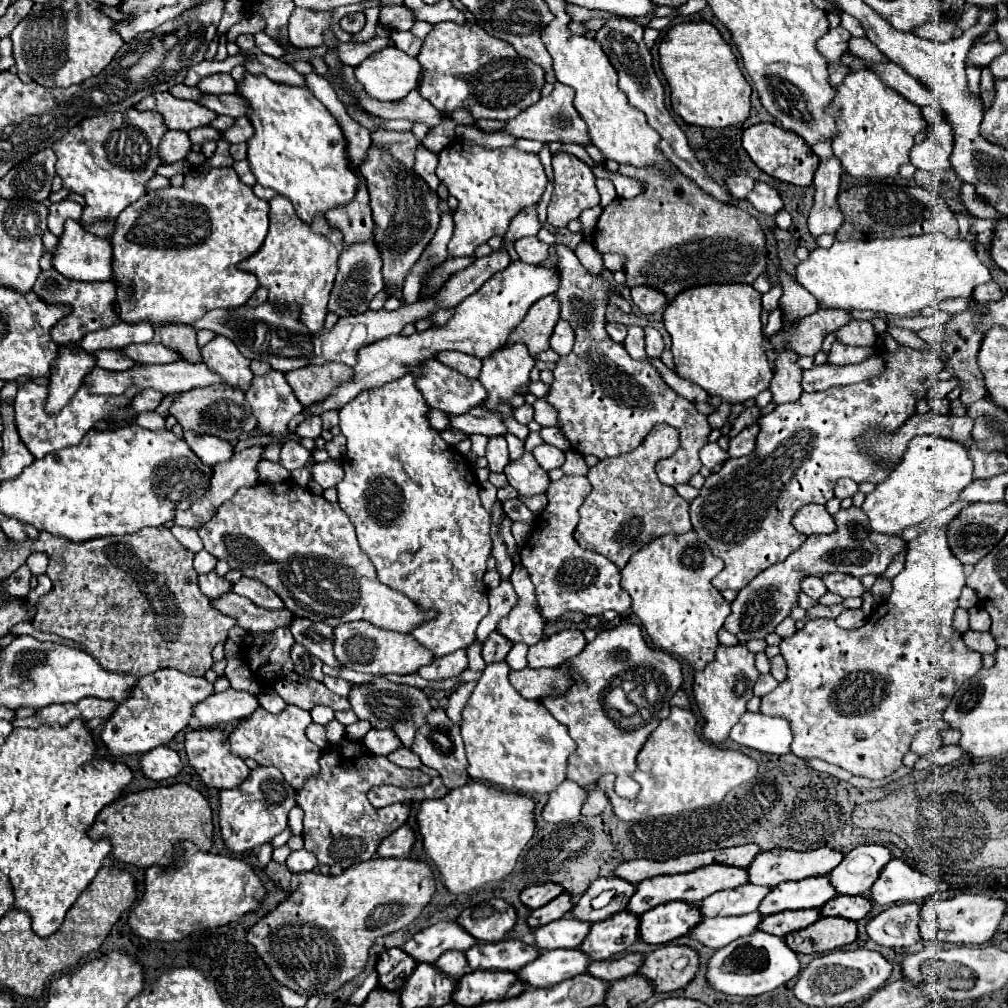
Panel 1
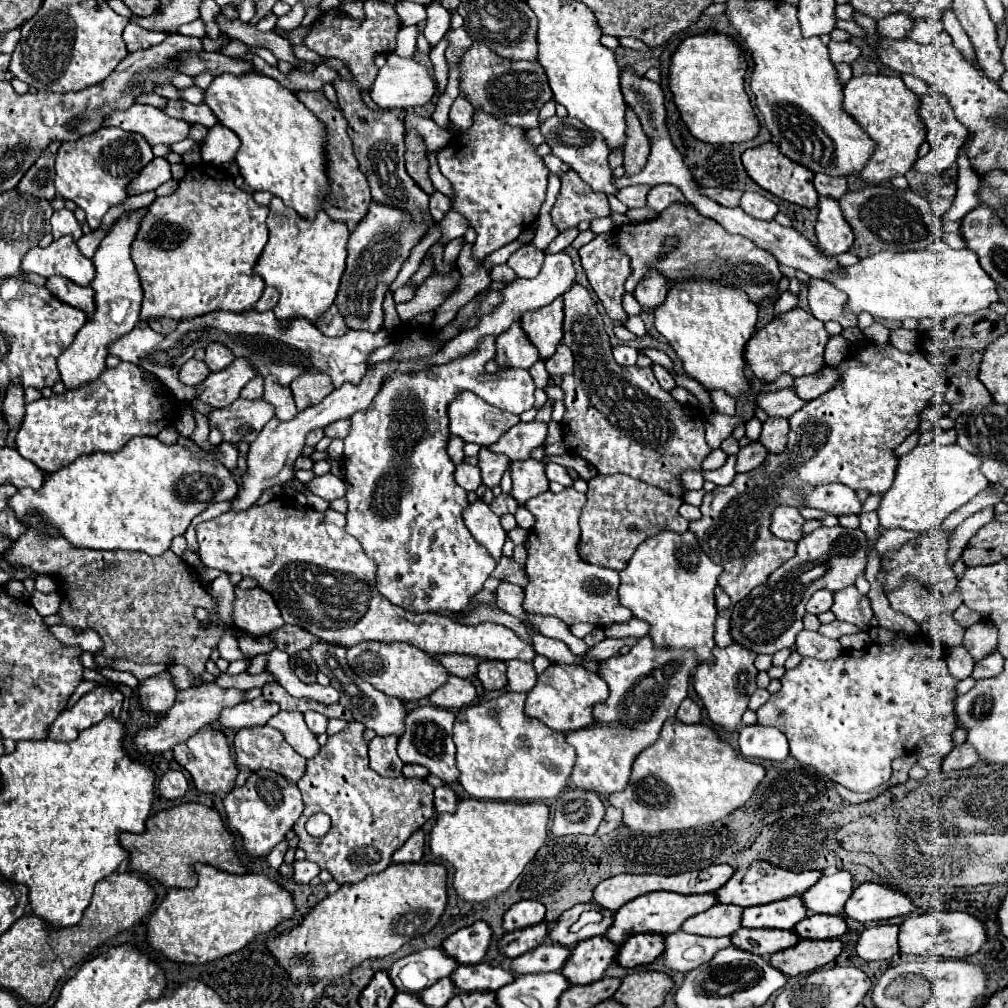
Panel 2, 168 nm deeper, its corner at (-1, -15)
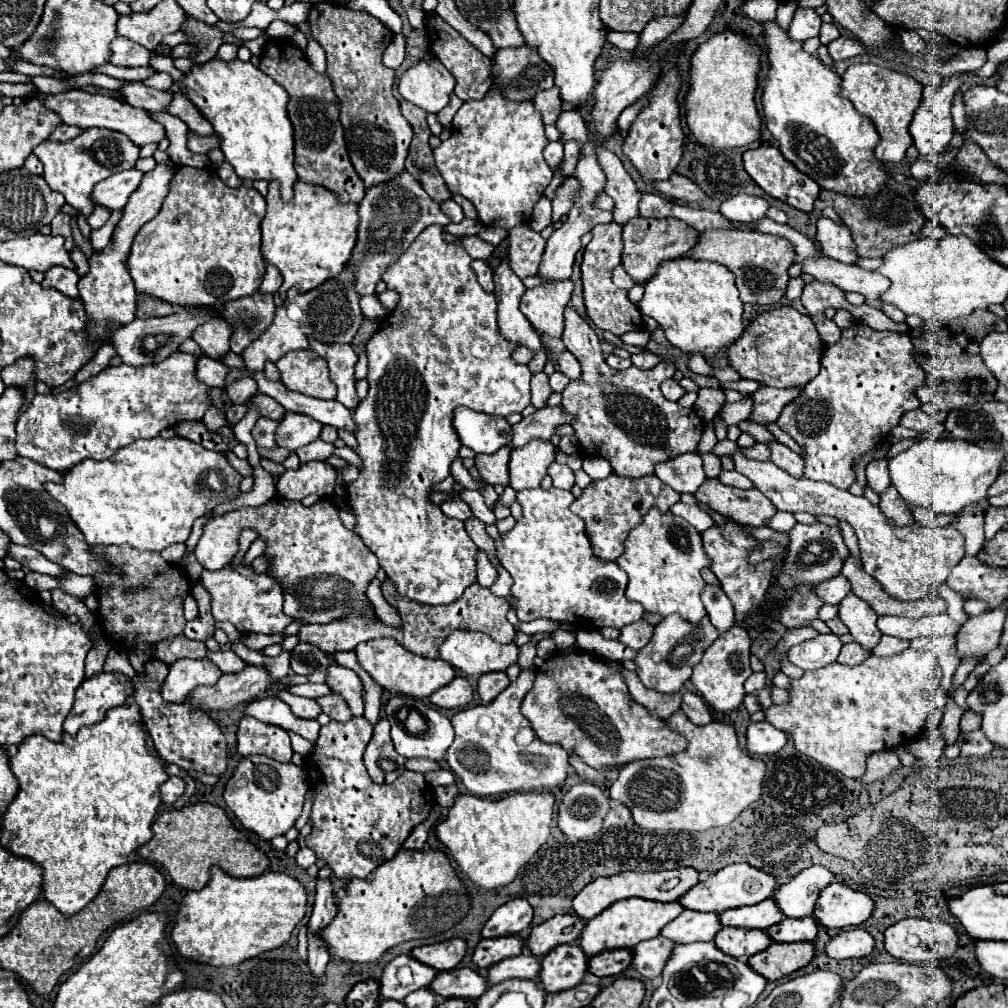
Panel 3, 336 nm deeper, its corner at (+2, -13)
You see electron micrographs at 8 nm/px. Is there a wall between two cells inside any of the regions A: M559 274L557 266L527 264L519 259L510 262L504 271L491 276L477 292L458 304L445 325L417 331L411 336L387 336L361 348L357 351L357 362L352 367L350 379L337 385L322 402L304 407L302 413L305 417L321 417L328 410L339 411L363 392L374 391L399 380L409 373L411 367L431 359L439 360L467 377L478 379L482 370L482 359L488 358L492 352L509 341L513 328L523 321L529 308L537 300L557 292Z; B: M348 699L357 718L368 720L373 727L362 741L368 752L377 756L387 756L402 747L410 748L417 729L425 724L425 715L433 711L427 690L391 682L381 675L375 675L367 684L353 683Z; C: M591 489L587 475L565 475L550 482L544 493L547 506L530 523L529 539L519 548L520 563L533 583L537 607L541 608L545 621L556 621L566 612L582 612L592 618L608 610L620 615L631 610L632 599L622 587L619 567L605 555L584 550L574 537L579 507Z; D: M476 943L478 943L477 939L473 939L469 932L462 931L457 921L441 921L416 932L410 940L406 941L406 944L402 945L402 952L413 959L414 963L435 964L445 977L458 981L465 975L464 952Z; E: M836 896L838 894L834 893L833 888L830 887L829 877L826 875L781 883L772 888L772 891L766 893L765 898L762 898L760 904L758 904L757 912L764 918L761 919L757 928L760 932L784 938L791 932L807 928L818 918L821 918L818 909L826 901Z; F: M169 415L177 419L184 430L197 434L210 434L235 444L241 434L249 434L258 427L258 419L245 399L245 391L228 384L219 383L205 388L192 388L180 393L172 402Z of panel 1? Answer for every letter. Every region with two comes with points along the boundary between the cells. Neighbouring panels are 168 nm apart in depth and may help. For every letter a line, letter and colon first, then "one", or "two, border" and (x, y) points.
A: two, border (436, 358), (441, 351), (457, 350), (476, 355), (481, 359)
B: two, border (373, 728), (388, 727), (398, 737), (403, 746)
C: one
D: two, border (463, 952), (460, 950), (445, 951), (435, 963)
E: two, border (817, 909), (789, 909), (777, 911), (764, 917)
F: one

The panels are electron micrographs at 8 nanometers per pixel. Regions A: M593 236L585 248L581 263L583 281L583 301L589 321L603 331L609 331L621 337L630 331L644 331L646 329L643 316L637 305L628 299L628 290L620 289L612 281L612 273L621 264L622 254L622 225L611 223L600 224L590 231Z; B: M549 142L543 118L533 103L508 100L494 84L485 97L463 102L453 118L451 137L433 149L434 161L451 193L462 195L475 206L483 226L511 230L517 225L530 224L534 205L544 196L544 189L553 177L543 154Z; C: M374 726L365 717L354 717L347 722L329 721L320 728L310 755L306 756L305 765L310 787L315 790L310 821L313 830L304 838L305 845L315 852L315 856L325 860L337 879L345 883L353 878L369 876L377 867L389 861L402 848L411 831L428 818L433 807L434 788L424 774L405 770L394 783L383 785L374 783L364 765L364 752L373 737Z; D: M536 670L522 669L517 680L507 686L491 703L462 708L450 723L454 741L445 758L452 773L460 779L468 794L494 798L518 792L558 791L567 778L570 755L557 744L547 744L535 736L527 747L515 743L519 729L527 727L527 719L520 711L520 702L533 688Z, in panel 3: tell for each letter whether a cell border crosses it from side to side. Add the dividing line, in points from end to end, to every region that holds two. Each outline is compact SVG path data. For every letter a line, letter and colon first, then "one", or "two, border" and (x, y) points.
A: one
B: one
C: one
D: one

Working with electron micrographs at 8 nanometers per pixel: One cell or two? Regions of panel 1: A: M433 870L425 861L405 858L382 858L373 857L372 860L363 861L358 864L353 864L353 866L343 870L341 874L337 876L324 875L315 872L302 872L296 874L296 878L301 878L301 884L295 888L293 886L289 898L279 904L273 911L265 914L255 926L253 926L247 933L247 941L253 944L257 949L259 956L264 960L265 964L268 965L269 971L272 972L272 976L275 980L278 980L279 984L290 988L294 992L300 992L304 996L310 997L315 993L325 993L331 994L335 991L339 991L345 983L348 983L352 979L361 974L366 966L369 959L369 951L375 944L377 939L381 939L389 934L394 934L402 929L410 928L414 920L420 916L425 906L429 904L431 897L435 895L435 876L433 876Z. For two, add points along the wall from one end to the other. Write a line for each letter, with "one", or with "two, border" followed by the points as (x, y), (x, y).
A: one

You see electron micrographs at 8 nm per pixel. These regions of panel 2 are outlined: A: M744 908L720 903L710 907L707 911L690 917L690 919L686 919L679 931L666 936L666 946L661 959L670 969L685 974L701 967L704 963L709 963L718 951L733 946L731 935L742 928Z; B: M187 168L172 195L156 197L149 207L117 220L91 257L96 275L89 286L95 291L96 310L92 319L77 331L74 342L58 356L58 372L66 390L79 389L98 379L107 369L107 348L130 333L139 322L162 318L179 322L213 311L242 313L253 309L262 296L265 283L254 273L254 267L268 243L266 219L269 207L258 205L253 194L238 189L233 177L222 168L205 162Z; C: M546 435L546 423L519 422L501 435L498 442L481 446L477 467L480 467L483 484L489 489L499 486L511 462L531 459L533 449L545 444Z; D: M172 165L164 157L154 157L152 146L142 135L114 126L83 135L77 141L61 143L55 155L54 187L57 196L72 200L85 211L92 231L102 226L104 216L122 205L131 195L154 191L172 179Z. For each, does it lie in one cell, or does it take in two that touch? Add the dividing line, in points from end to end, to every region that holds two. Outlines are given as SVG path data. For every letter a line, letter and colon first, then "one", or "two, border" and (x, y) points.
A: two, border (681, 930), (692, 934), (706, 936), (727, 935), (730, 937)
B: two, border (145, 208), (130, 246), (130, 258), (142, 289), (139, 313), (141, 321)
C: two, border (486, 447), (494, 452), (504, 454), (511, 461)
D: two, border (154, 157), (126, 187), (130, 195)

